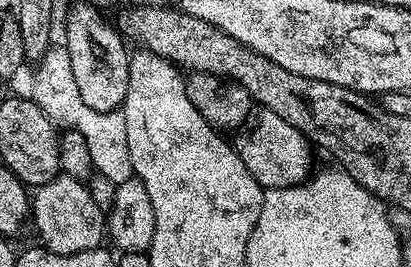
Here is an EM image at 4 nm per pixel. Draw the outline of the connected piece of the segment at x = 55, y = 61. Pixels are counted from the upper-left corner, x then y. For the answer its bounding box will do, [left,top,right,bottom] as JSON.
[31,46,133,185]

